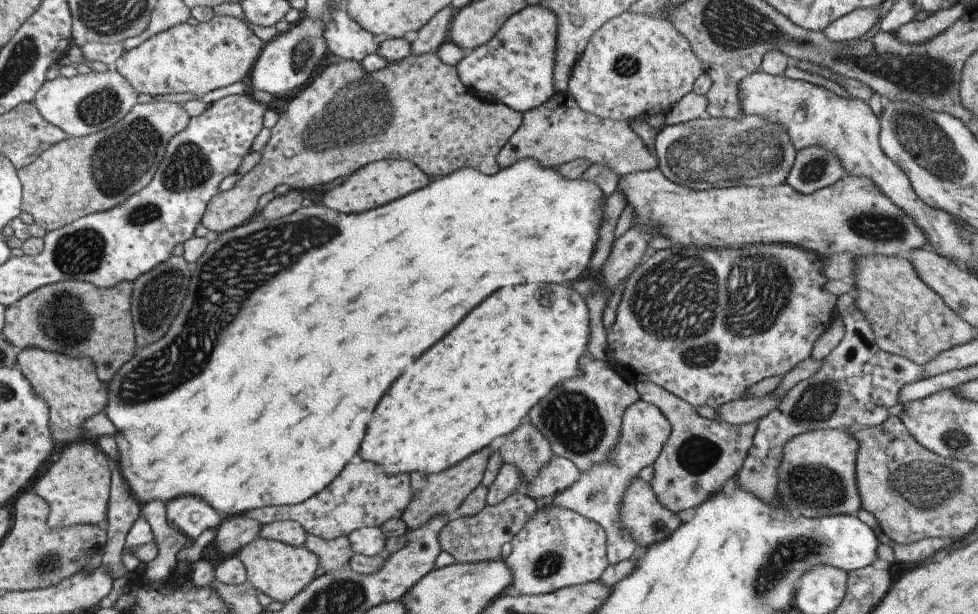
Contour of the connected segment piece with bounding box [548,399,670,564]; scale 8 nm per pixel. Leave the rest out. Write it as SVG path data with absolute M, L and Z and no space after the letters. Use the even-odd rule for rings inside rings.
M638 399L630 404L622 414L620 438L611 450L610 460L601 465L594 465L588 471L580 472L577 482L562 490L548 501L558 509L573 511L595 521L606 534L606 559L608 564L617 564L637 554L637 546L620 526L618 508L624 488L629 479L638 477L643 467L648 467L657 458L665 439L669 436L670 424L659 409L644 400Z

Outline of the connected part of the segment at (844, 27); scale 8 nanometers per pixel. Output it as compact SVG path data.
M881 5L872 9L857 9L835 19L822 30L823 36L831 42L855 40L875 24L880 7Z

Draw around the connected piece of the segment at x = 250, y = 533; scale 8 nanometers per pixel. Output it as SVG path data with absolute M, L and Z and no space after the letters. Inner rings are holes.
M235 515L234 517L222 518L215 528L214 538L221 543L216 543L215 548L219 552L233 554L253 540L263 525L258 520L247 516Z

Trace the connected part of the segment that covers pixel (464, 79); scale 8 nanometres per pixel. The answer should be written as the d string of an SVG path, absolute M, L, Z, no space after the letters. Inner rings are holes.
M527 5L514 12L487 42L466 52L454 66L461 82L475 93L488 95L511 110L524 113L554 96L557 15L543 5Z

